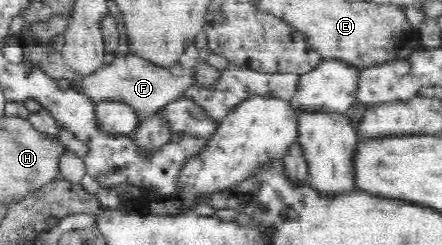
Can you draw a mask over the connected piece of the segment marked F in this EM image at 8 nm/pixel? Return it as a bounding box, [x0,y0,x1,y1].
[78,54,193,122]

